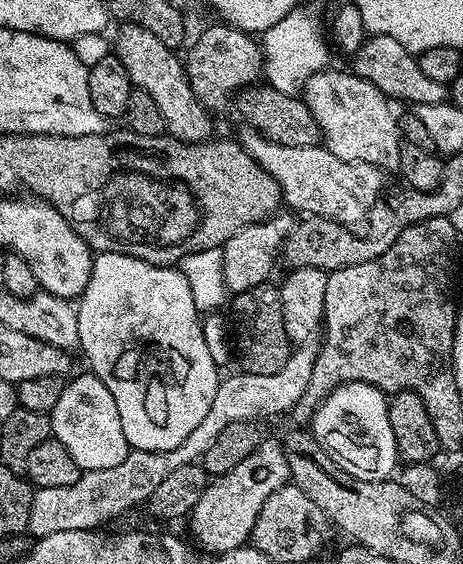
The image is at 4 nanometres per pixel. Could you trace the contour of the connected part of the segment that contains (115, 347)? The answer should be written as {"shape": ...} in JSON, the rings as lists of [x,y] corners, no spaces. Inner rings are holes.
{"shape":[[[96,253],[92,259],[92,274],[75,308],[80,340],[79,352],[84,353],[85,359],[88,360],[87,368],[109,388],[114,397],[114,402],[118,405],[118,415],[121,416],[122,431],[125,432],[129,446],[142,451],[170,451],[178,447],[178,443],[182,443],[182,439],[186,439],[186,435],[190,435],[190,431],[194,431],[194,427],[198,427],[198,423],[206,419],[206,411],[210,411],[214,403],[216,386],[222,380],[221,374],[216,374],[219,372],[214,359],[210,359],[210,347],[206,347],[202,317],[196,308],[194,295],[191,294],[190,283],[184,278],[181,270],[166,265],[151,265],[125,253]]]}

